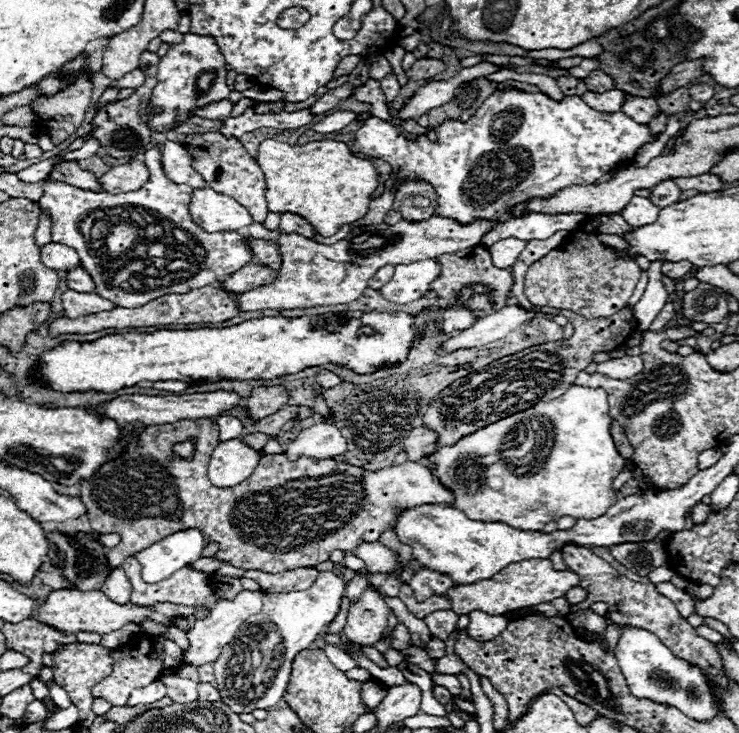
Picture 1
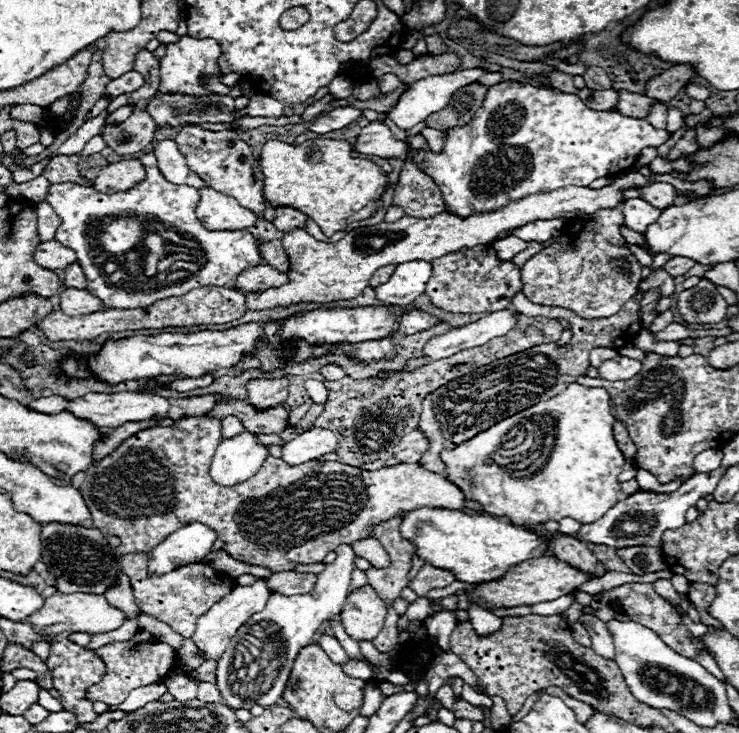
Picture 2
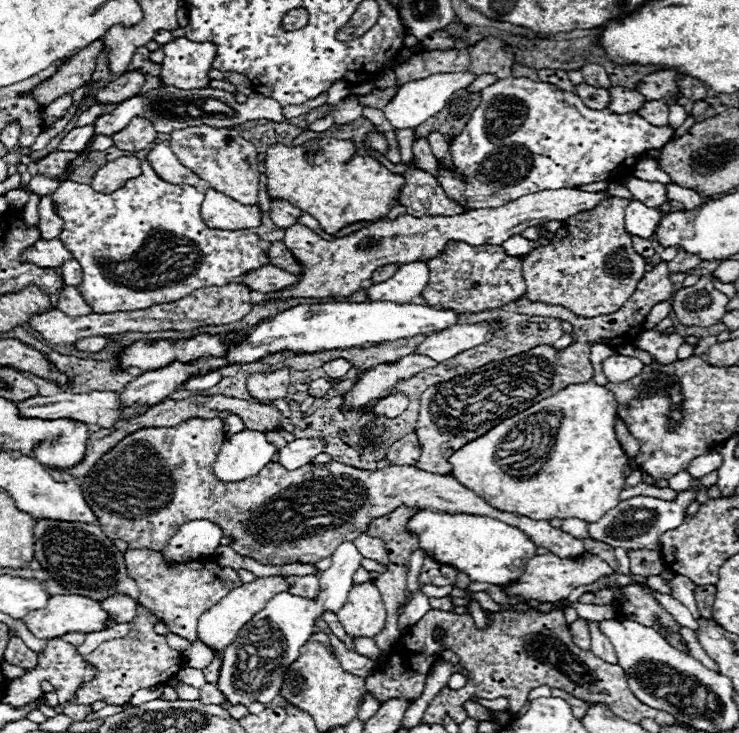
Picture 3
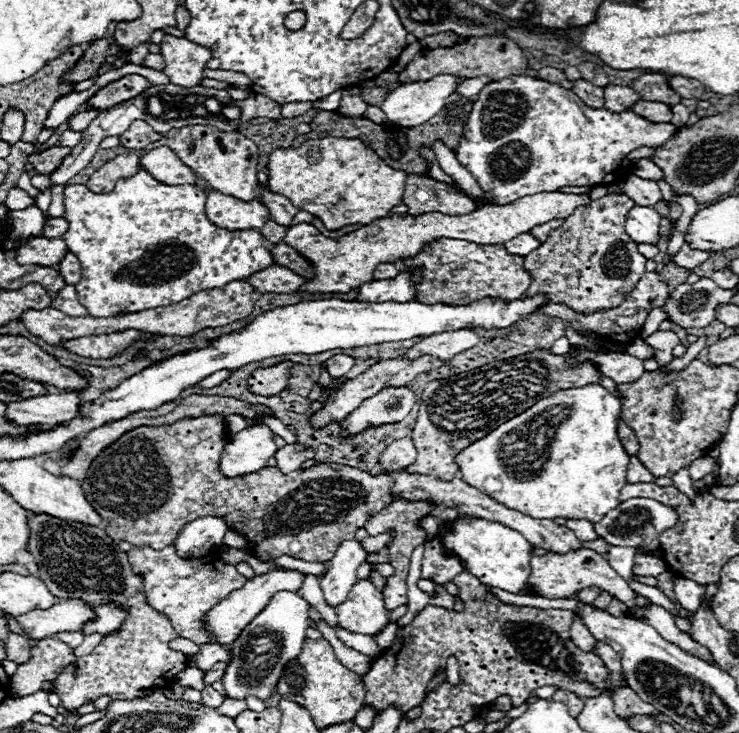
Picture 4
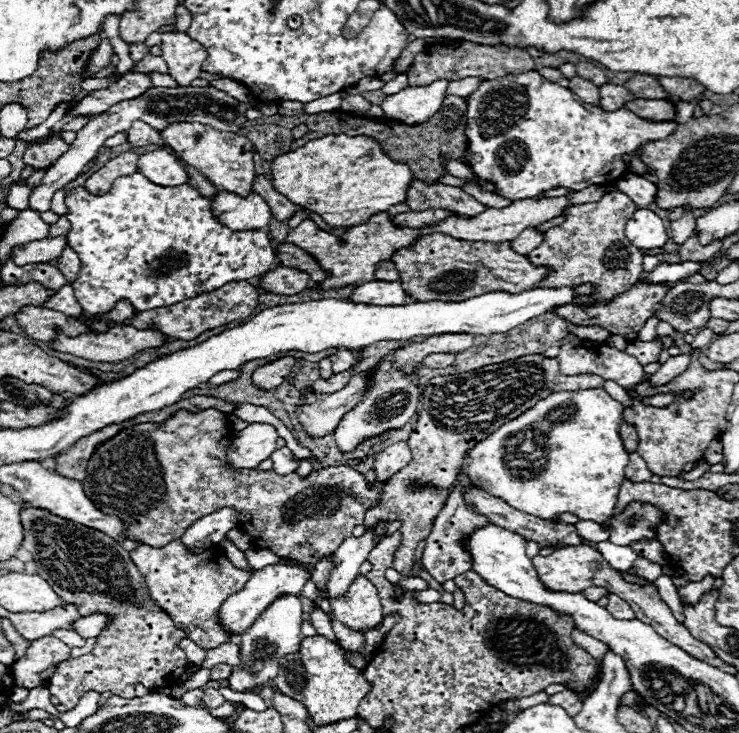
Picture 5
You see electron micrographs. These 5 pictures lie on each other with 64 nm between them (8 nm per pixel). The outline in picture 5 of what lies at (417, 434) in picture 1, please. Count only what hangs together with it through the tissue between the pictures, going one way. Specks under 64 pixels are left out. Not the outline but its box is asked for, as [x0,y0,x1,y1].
[376,442,412,480]

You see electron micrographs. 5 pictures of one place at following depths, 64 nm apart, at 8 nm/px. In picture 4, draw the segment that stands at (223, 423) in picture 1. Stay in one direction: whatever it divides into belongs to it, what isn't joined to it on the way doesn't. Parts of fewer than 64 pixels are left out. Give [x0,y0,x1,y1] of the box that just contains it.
[226,414,248,434]

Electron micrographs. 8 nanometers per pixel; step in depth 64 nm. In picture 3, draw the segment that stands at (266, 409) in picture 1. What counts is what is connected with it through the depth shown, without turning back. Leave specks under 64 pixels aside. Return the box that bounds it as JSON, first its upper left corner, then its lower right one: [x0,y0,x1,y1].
[246,370,290,404]

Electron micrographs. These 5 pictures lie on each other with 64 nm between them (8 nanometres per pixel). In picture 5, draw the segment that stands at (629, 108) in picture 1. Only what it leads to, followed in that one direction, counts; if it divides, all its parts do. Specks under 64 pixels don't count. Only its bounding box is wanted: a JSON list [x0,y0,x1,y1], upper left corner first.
[600,84,634,110]

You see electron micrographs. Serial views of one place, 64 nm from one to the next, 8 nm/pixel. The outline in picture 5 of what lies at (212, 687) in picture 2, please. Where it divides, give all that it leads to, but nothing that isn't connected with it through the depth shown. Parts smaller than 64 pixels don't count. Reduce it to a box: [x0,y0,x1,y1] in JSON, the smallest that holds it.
[204,688,224,708]

